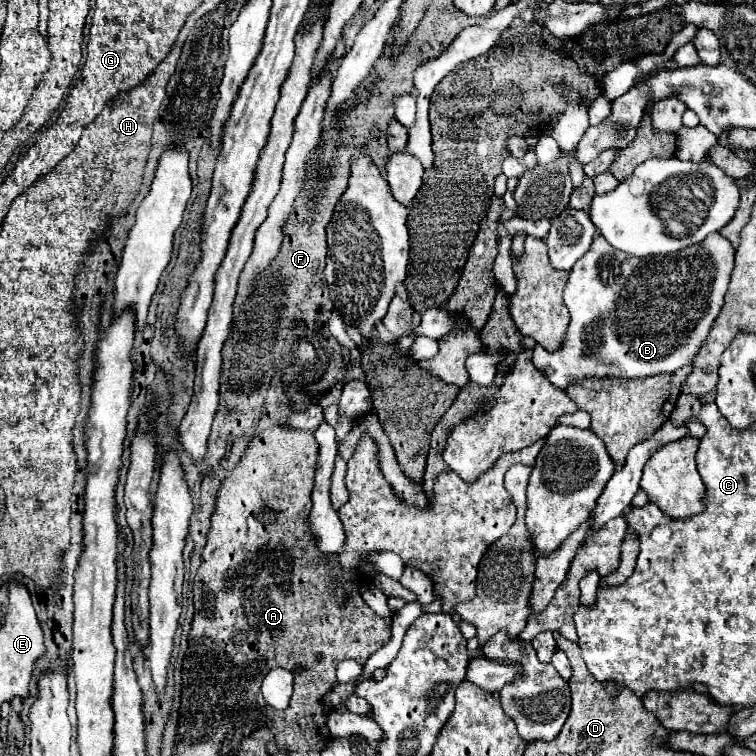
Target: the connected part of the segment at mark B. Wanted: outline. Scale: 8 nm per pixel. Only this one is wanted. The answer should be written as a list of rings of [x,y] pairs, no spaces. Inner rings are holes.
[[[719,232],[707,236],[703,244],[665,254],[665,256],[647,256],[637,258],[625,252],[619,252],[595,236],[589,252],[575,264],[569,272],[569,282],[565,288],[565,306],[571,314],[571,324],[567,338],[559,352],[549,354],[543,346],[535,344],[533,348],[533,366],[545,374],[545,378],[557,386],[567,388],[575,378],[583,376],[623,376],[639,378],[653,374],[667,374],[681,368],[685,362],[695,358],[695,352],[701,348],[715,314],[723,306],[723,296],[727,292],[729,276],[733,270],[735,250],[727,238],[721,238]]]

